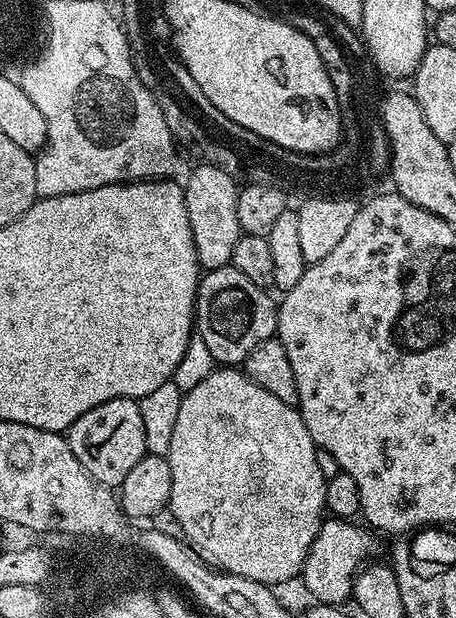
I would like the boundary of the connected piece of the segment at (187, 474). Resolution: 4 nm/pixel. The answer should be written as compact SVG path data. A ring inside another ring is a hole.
M214 369L195 389L184 392L179 405L179 417L175 420L175 433L171 433L171 449L167 456L171 465L171 497L168 510L183 525L183 533L190 547L197 553L198 559L209 564L218 571L235 573L239 577L251 577L251 581L278 585L288 579L296 580L301 574L301 566L305 564L307 553L319 533L325 509L325 484L323 473L319 470L317 460L318 447L313 444L311 433L307 433L307 425L303 425L303 417L296 407L287 405L275 397L275 393L267 393L255 381L251 381L241 369Z

